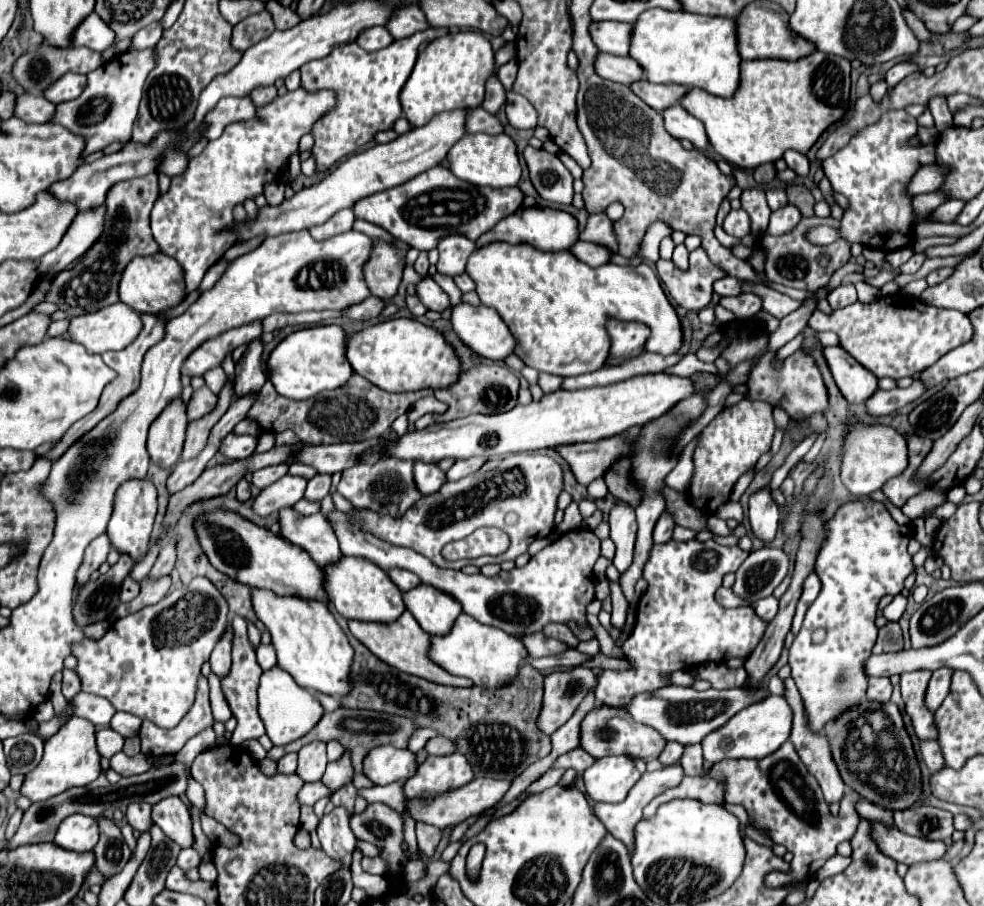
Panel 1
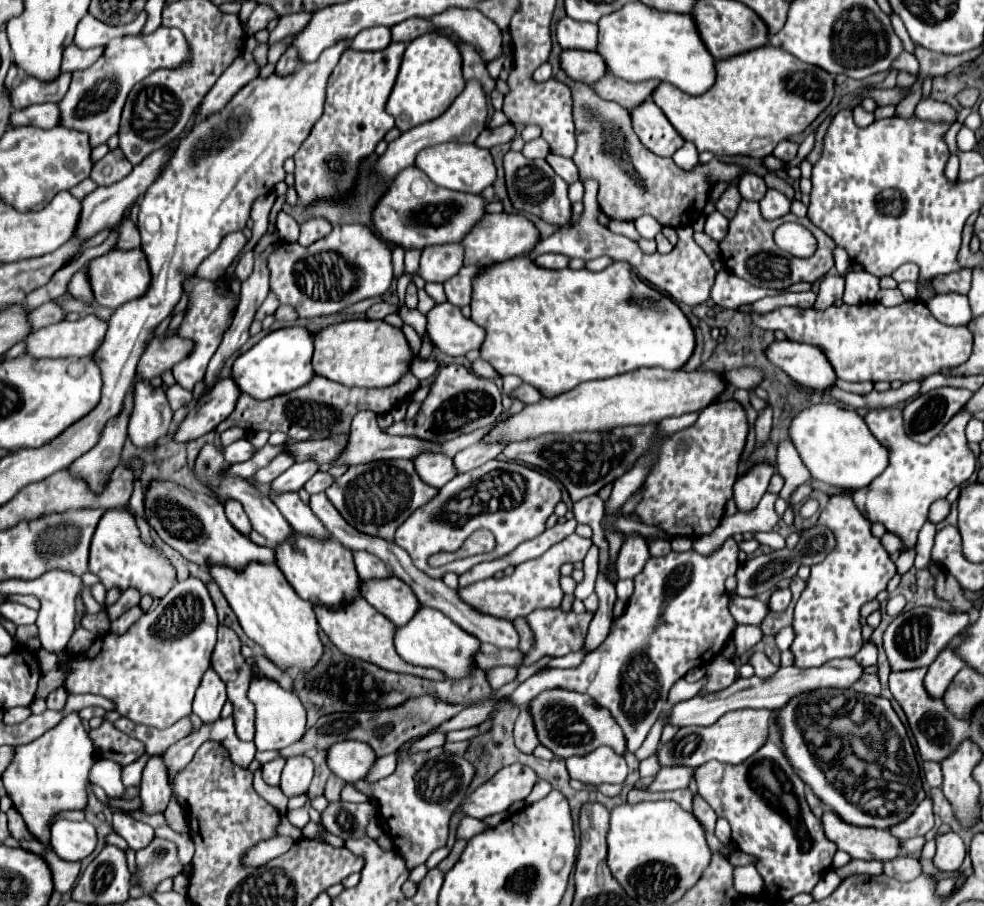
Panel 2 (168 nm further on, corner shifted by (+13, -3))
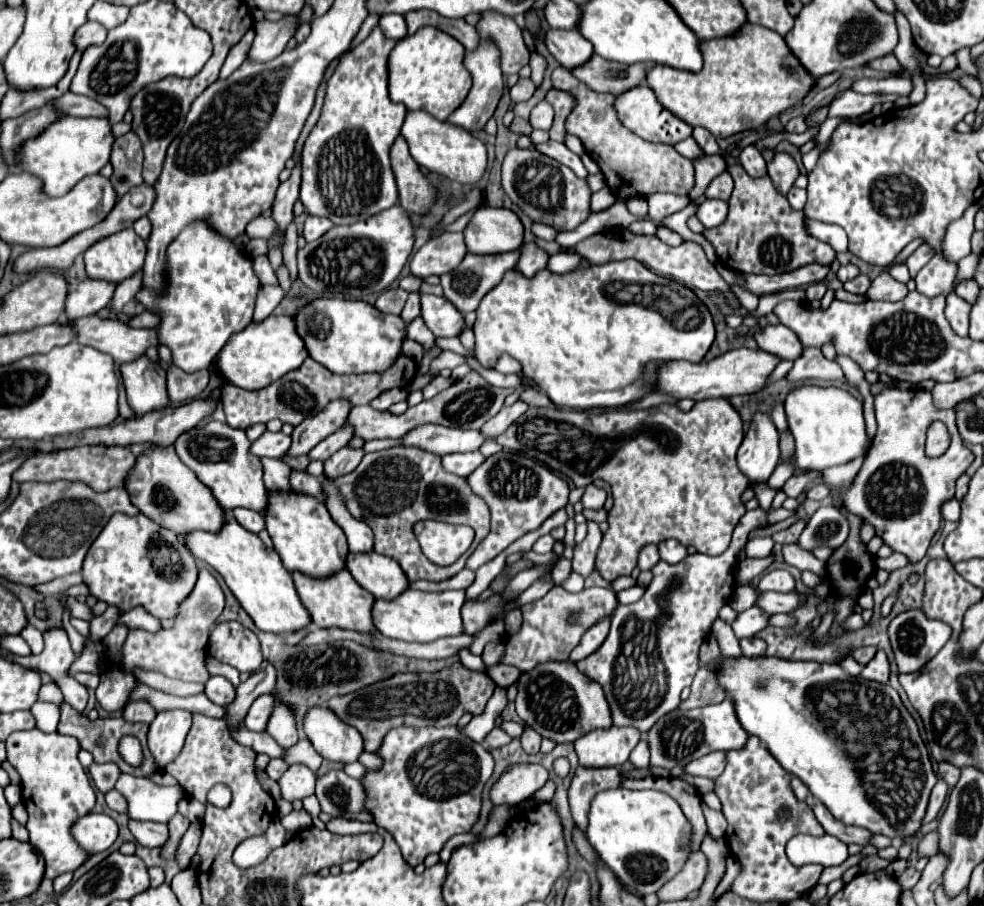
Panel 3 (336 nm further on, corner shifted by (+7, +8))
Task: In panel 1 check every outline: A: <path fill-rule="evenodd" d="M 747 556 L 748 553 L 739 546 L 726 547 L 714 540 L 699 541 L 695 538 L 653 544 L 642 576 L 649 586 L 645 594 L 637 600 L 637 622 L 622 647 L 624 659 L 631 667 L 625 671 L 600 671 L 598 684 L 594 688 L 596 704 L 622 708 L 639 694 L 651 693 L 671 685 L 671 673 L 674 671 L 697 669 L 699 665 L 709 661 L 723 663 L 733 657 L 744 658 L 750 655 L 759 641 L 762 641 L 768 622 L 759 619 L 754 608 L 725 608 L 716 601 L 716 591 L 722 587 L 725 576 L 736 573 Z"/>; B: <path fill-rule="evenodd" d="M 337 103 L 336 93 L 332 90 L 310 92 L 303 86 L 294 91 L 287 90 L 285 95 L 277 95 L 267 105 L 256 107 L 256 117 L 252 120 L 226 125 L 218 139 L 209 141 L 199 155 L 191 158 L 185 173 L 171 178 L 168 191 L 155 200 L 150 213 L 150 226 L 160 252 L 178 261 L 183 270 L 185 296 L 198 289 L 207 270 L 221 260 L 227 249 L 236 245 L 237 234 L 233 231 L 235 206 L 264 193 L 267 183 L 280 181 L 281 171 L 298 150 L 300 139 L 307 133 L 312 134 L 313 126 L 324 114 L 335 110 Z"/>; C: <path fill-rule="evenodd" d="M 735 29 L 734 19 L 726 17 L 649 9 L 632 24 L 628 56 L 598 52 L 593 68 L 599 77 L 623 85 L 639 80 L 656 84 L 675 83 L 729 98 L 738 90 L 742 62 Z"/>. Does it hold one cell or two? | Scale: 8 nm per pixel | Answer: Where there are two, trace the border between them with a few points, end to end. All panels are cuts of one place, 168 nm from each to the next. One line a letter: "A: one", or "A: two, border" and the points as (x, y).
A: one
B: one
C: two, border (628, 56), (640, 66), (645, 79)

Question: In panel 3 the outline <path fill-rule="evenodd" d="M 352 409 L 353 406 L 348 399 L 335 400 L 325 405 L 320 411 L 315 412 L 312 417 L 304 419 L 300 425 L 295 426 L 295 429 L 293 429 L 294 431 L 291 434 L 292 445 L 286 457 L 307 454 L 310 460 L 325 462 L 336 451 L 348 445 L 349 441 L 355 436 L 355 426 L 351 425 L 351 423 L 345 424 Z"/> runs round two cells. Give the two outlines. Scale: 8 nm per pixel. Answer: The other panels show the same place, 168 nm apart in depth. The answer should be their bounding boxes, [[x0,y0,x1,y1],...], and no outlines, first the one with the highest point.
[[287,399,353,456],[307,423,355,462]]

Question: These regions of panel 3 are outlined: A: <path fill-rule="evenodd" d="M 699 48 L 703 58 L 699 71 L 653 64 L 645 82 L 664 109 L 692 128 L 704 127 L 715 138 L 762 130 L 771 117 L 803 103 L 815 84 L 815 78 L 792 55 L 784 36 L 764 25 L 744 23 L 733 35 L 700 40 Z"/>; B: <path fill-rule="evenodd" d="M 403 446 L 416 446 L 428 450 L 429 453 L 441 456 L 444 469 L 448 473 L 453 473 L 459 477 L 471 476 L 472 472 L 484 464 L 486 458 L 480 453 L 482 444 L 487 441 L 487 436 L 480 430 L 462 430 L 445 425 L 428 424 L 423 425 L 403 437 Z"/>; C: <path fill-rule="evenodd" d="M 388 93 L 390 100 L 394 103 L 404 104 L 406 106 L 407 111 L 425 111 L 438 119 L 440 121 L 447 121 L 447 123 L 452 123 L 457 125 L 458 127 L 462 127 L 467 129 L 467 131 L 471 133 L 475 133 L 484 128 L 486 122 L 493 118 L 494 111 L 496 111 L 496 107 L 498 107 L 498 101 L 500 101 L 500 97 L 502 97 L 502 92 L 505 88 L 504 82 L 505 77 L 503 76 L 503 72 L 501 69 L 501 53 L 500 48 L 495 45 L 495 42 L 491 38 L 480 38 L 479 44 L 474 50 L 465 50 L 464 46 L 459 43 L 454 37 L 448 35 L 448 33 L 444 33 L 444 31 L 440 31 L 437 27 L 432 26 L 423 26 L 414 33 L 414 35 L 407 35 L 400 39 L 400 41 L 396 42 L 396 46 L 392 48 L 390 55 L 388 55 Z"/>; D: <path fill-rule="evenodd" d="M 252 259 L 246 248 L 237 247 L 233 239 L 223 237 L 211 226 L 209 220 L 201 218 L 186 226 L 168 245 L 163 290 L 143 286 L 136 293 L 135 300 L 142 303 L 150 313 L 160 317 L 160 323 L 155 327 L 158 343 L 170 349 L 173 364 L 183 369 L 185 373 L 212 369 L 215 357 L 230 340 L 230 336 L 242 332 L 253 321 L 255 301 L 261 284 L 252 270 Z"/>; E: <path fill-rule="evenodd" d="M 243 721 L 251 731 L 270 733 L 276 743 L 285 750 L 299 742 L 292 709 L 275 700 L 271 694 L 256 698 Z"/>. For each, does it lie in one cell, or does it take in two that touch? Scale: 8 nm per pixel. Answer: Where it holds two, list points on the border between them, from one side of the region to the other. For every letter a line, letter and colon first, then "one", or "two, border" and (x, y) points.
A: one
B: two, border (479, 450), (452, 452), (441, 456)
C: two, border (465, 50), (462, 63), (472, 76), (472, 84), (463, 101), (447, 117), (447, 120)
D: one
E: two, border (275, 700), (274, 708), (266, 726), (267, 731)

